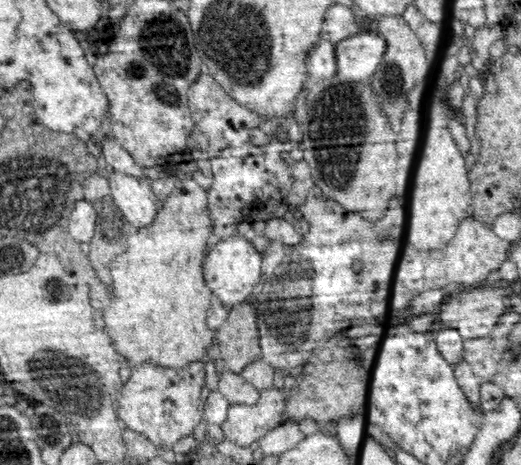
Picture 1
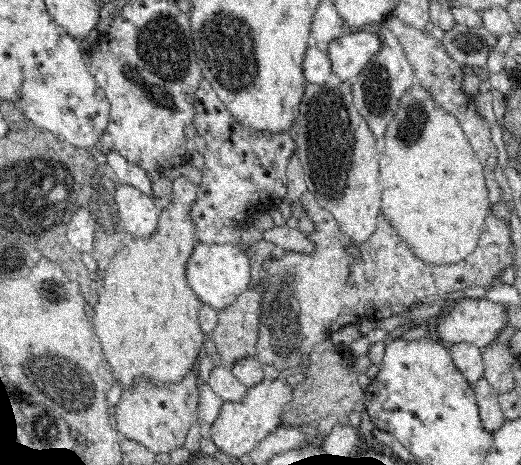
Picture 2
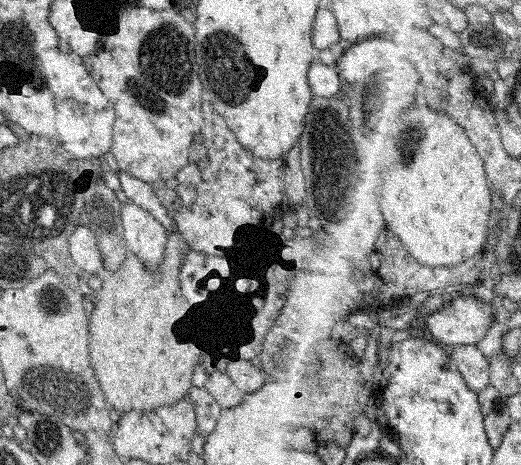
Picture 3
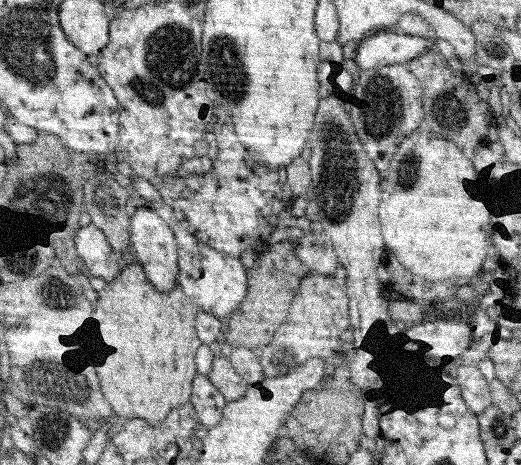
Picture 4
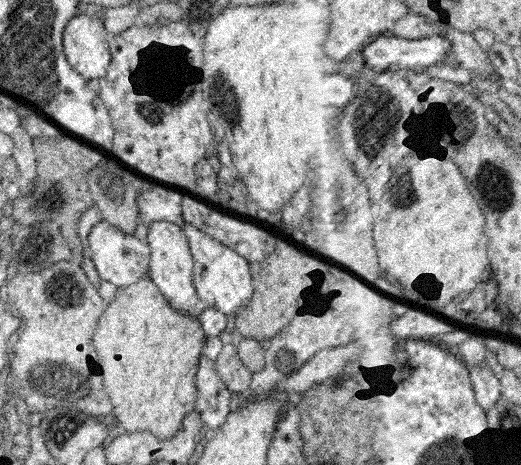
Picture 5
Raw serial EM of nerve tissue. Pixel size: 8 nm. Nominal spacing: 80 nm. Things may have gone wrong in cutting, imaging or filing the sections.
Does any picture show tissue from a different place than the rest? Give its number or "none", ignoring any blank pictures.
none

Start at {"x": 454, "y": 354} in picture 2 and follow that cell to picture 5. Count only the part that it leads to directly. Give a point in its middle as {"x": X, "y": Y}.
{"x": 487, "y": 389}

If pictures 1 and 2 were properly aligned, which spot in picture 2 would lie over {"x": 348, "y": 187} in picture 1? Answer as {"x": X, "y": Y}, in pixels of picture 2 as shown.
{"x": 337, "y": 186}

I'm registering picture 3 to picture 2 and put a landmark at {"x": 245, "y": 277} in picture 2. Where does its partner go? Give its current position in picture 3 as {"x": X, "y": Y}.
{"x": 243, "y": 285}

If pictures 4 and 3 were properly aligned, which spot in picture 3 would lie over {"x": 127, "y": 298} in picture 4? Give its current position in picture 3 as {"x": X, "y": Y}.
{"x": 125, "y": 306}

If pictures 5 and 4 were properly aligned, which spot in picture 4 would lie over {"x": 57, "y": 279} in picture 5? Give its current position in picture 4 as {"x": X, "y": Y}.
{"x": 51, "y": 285}

